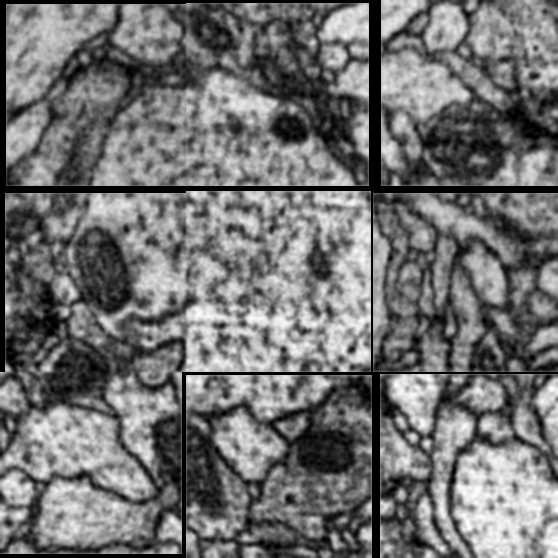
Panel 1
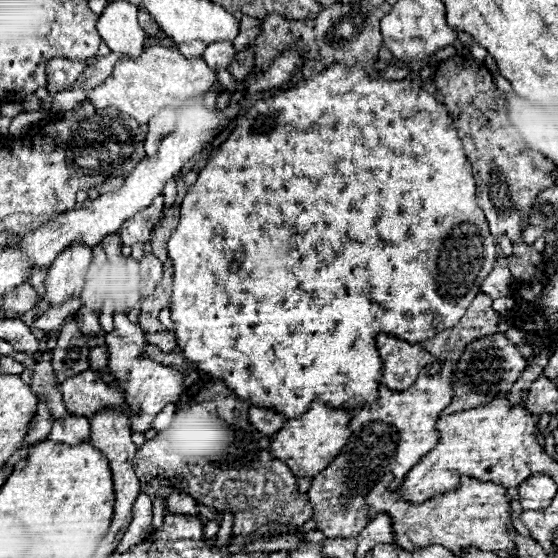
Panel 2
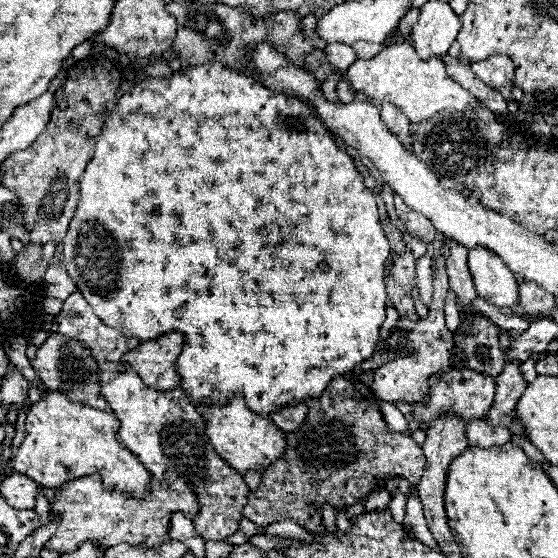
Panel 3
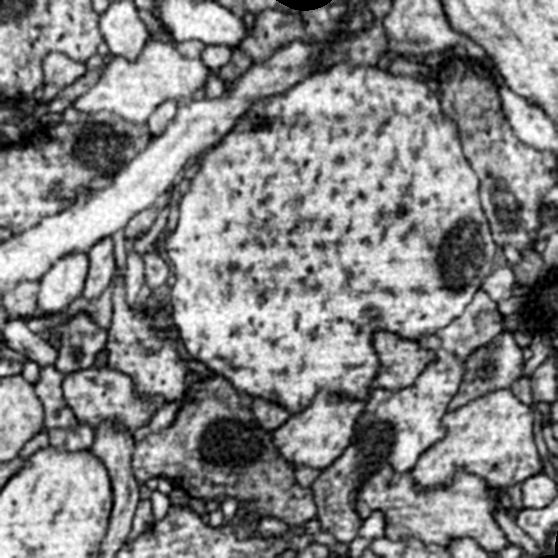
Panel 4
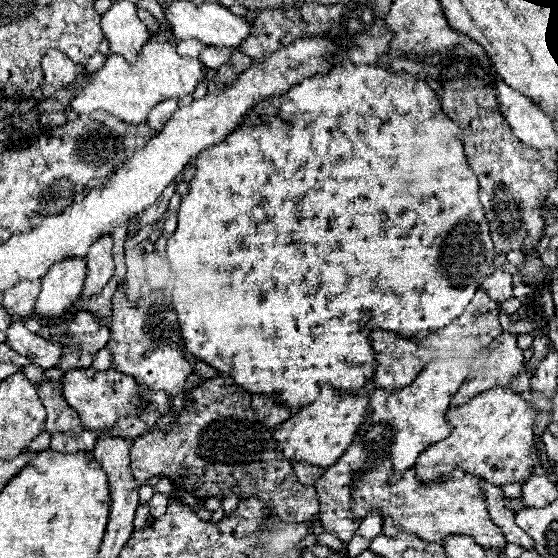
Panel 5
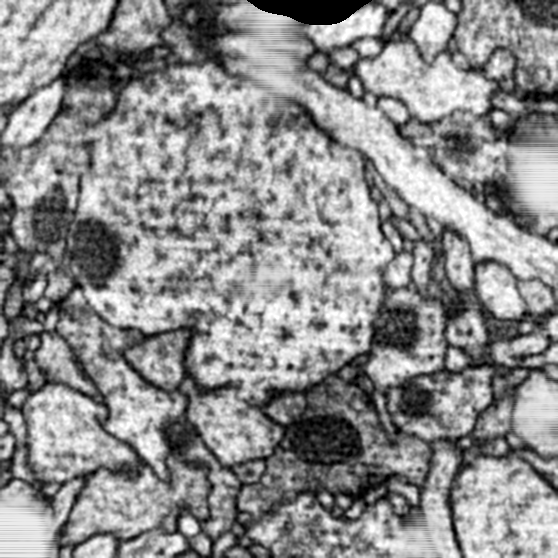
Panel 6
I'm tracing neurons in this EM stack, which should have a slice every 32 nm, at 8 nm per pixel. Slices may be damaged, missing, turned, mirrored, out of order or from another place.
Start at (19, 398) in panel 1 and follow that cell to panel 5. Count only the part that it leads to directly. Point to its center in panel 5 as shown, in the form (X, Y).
(544, 377)

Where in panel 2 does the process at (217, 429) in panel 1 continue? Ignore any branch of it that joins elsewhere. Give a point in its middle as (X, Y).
(307, 445)

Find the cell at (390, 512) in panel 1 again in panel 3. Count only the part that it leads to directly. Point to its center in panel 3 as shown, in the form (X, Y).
(381, 500)

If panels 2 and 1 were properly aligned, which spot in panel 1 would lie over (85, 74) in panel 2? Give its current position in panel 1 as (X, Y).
(480, 74)

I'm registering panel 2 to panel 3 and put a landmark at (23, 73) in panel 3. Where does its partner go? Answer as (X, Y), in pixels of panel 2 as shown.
(534, 73)

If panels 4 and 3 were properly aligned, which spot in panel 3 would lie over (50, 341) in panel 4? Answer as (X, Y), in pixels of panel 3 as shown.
(507, 341)

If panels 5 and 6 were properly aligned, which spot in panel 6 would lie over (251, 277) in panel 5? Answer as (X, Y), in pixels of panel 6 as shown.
(306, 277)

